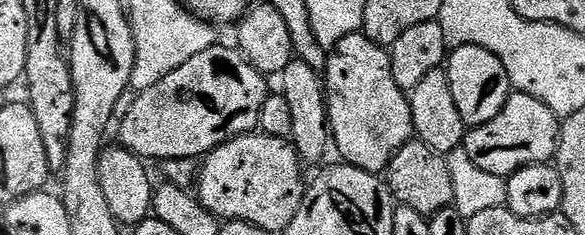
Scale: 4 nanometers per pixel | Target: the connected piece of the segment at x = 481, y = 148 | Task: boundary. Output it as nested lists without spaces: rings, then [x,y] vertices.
[[[514,91],[508,97],[504,109],[479,127],[467,130],[465,149],[468,156],[487,173],[508,177],[528,165],[551,162],[558,153],[560,117],[544,101],[528,97],[522,91]]]

